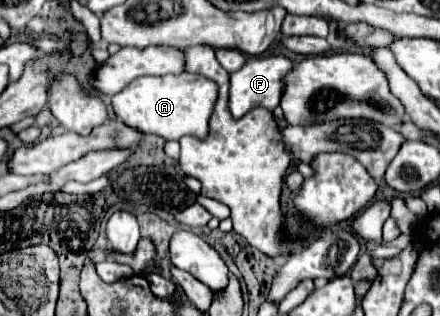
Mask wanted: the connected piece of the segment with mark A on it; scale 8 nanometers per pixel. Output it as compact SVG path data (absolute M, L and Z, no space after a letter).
M164 75L164 77L142 77L134 79L124 91L112 97L116 117L126 125L136 127L144 133L160 135L164 139L180 139L192 135L204 139L208 135L208 119L218 99L218 85L202 75Z

